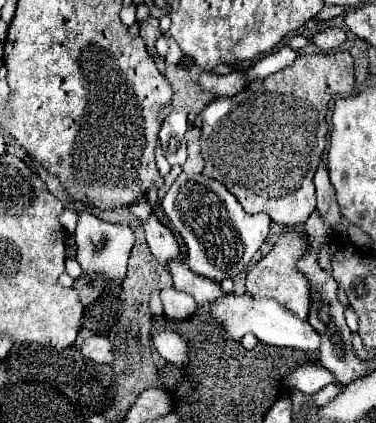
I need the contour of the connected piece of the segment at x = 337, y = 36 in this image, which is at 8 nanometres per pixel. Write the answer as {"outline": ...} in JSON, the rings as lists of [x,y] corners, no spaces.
{"outline":[[[327,29],[327,31],[321,31],[313,37],[313,43],[317,47],[321,47],[323,51],[337,51],[339,45],[343,45],[347,39],[347,33],[343,29]]]}

